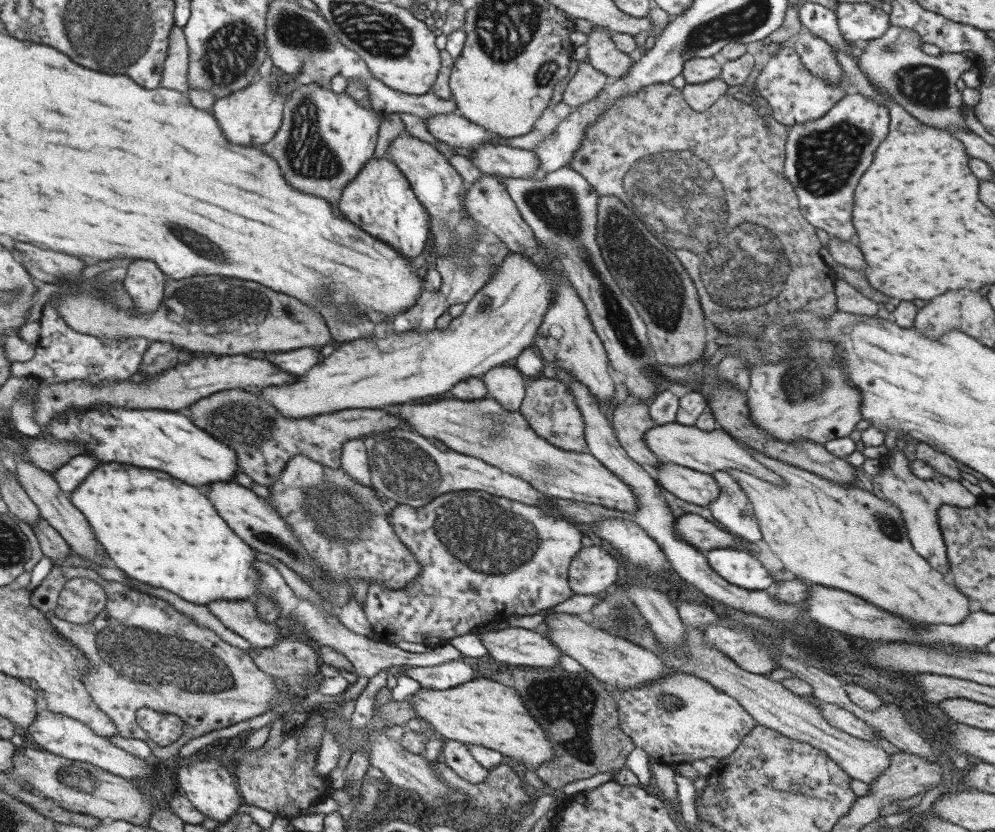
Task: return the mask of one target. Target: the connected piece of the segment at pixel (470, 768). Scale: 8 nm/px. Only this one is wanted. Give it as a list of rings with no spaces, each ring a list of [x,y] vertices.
[[[443,741],[441,759],[459,778],[477,784],[485,778],[487,769],[473,760],[467,746],[459,741]]]

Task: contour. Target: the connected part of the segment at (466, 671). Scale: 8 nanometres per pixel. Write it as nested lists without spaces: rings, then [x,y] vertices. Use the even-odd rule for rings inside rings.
[[[463,658],[435,666],[414,666],[403,670],[401,674],[415,680],[425,690],[445,690],[477,677],[469,664],[463,662]]]

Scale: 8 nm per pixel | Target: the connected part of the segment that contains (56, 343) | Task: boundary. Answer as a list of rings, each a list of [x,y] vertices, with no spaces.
[[[49,299],[38,319],[39,340],[35,344],[33,358],[27,362],[13,362],[10,376],[34,377],[43,383],[59,383],[81,379],[95,385],[97,381],[125,380],[136,376],[143,352],[151,343],[143,337],[123,337],[121,340],[104,339],[87,333],[79,333],[67,325],[57,313],[57,301]]]

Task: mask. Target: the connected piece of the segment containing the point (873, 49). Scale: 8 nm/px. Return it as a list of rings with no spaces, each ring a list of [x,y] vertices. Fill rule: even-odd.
[[[891,26],[879,38],[859,43],[863,53],[856,59],[857,67],[865,75],[865,78],[873,86],[882,91],[886,91],[893,102],[903,108],[913,119],[927,127],[945,130],[945,127],[961,127],[963,131],[969,128],[964,124],[960,116],[960,107],[966,107],[961,102],[961,92],[955,88],[955,82],[959,80],[961,74],[969,68],[979,65],[978,55],[973,52],[942,53],[939,56],[927,56],[919,50],[920,39],[917,34],[909,29],[902,29],[901,26]]]

